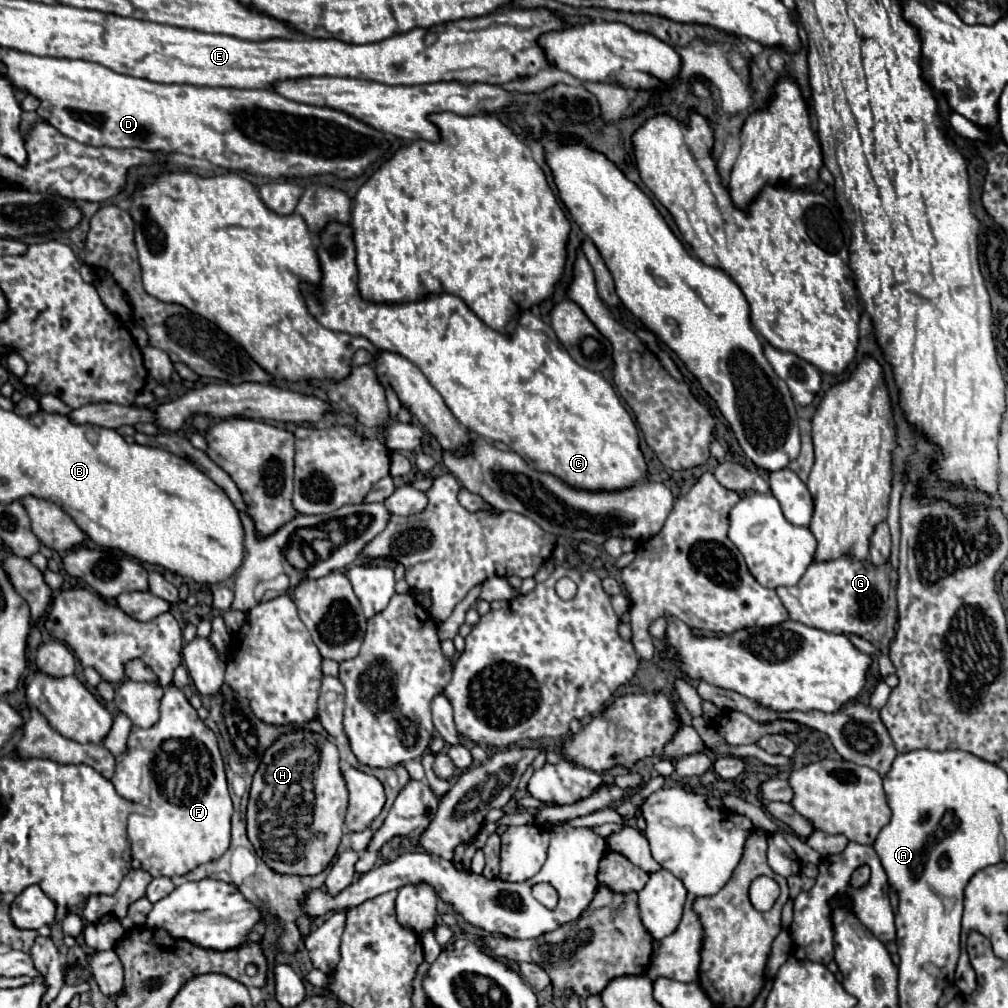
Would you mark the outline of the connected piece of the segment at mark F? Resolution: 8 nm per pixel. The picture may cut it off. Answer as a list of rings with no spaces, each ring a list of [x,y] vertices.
[[[176,686],[166,688],[166,696],[160,706],[160,720],[148,728],[132,728],[128,738],[128,750],[116,758],[116,772],[112,776],[116,792],[152,810],[152,816],[132,814],[128,818],[128,838],[132,842],[132,858],[140,860],[142,868],[154,878],[160,876],[184,876],[190,870],[218,860],[230,846],[230,818],[232,800],[226,786],[224,762],[218,750],[218,740],[214,732],[198,718],[196,710],[190,706],[188,698]]]

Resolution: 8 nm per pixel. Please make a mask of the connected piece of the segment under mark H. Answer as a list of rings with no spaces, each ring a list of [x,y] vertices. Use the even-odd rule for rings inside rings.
[[[308,730],[286,734],[264,752],[250,790],[246,830],[256,854],[274,872],[314,876],[334,860],[348,806],[348,790],[338,762],[336,746]],[[300,814],[310,820],[300,820]]]

